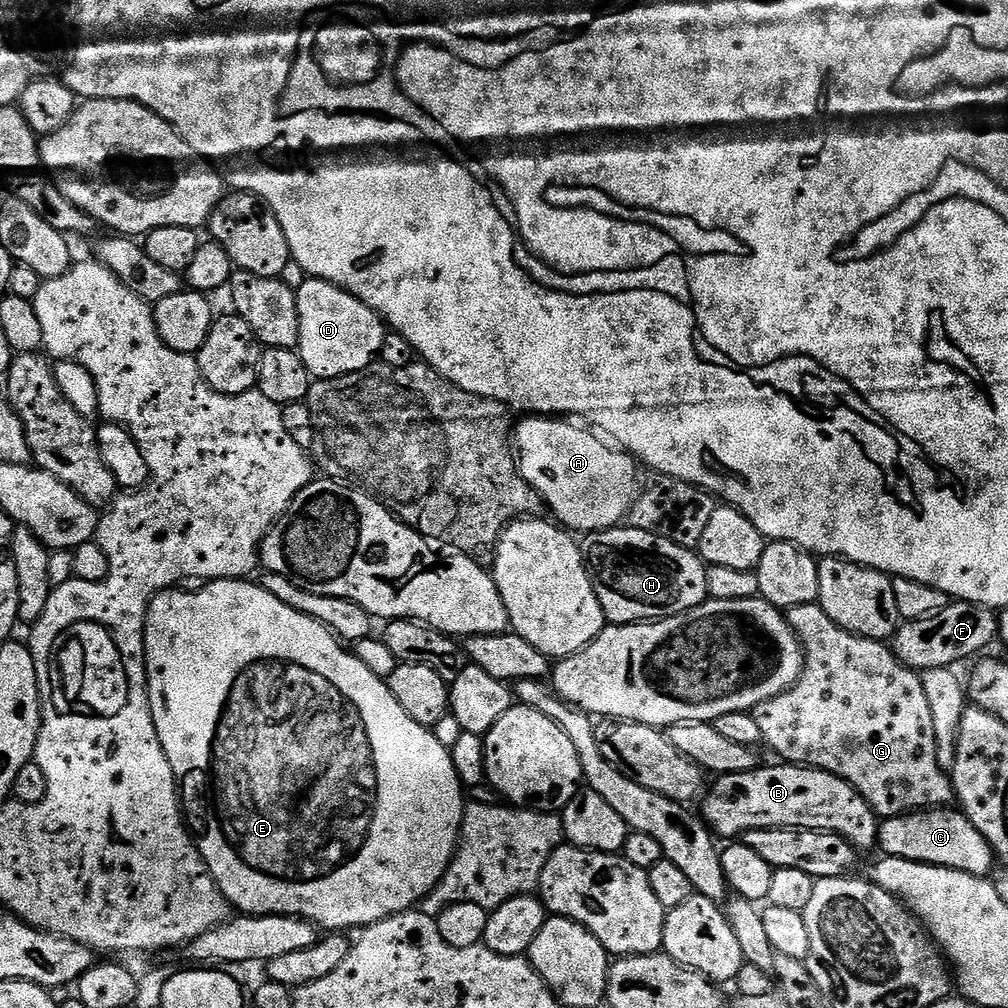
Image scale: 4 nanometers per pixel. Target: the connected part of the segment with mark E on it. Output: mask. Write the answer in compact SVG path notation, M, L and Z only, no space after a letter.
M251 579L242 580L214 580L205 583L204 588L198 594L186 594L179 590L165 590L148 603L148 613L144 619L144 665L148 667L148 701L154 718L154 726L158 738L162 742L162 750L166 750L166 758L174 770L178 781L178 795L182 801L182 816L186 821L186 827L200 851L200 857L212 875L213 880L220 888L220 893L233 909L244 914L253 916L298 916L301 920L310 920L320 930L348 930L344 928L356 928L363 930L370 924L377 924L379 920L385 920L391 916L397 916L399 912L407 912L415 909L420 901L426 899L438 886L438 882L446 874L448 865L456 854L456 846L460 838L460 824L464 820L466 807L465 789L462 787L458 774L454 770L454 762L449 748L442 746L438 738L434 738L431 728L424 728L402 706L398 706L398 698L390 694L387 683L380 680L337 637L333 636L324 625L314 618L278 602L274 594L270 594L259 583L251 584Z

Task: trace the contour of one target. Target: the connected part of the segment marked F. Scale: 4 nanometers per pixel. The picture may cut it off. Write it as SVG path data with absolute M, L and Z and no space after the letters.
M952 602L942 614L926 618L922 622L904 622L896 629L895 636L890 641L890 647L896 657L901 660L907 668L919 673L935 668L952 668L959 660L968 660L971 656L979 657L983 648L988 648L998 636L998 616L991 608L983 608L981 604L966 604L963 602Z

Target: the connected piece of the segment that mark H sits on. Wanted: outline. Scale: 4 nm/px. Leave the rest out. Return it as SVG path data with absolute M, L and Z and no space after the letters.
M617 526L608 528L605 532L589 532L583 537L582 551L592 589L609 625L643 624L681 616L683 612L689 612L709 599L706 586L708 568L699 555L695 551L674 546L666 542L666 538L658 538L646 530Z

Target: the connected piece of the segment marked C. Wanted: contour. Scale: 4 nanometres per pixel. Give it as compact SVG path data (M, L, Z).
M941 806L931 810L909 812L906 816L889 816L880 824L878 848L883 855L906 858L923 864L936 864L939 868L953 868L969 872L971 876L989 875L994 853L986 838L959 810Z

